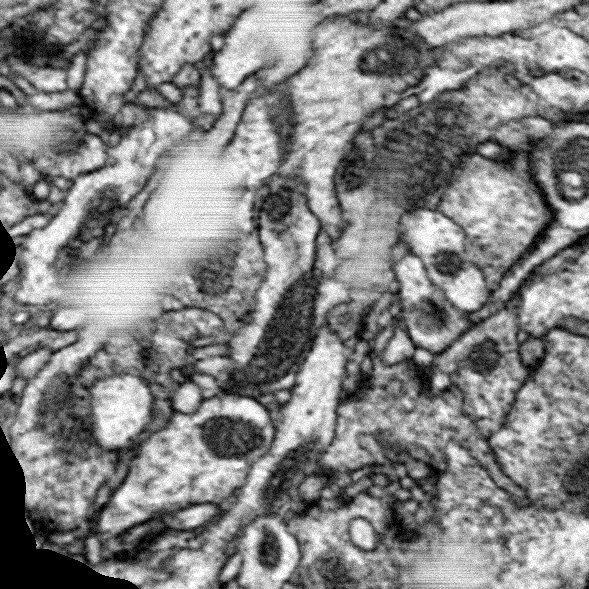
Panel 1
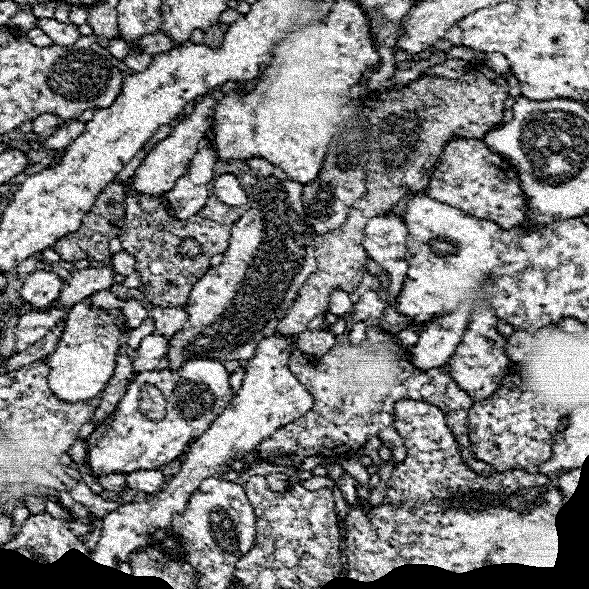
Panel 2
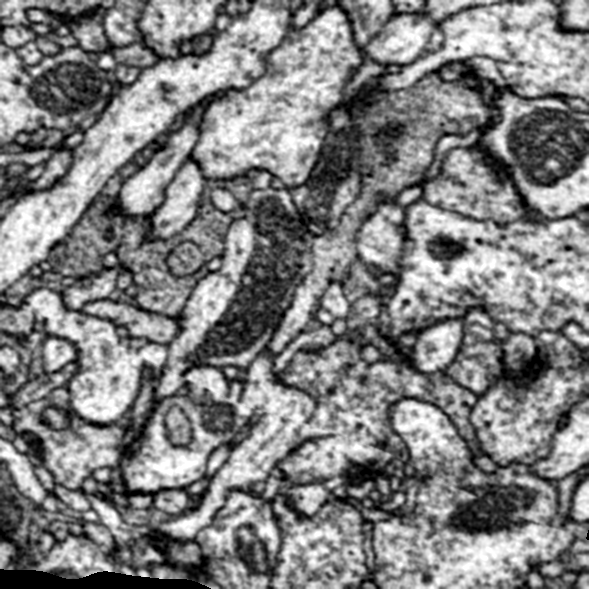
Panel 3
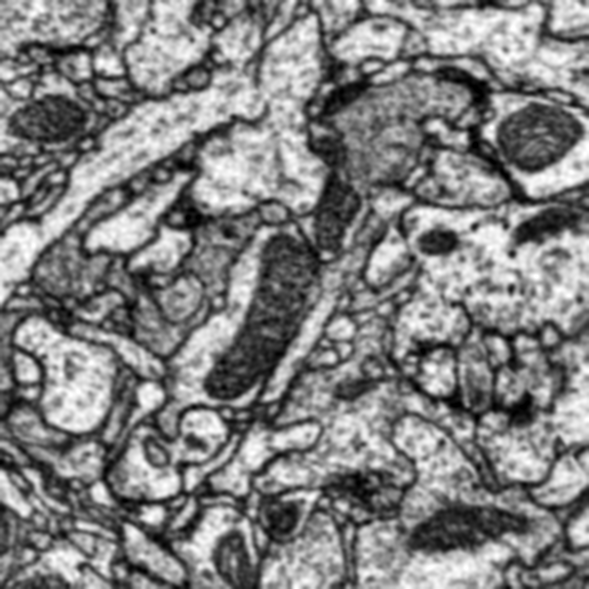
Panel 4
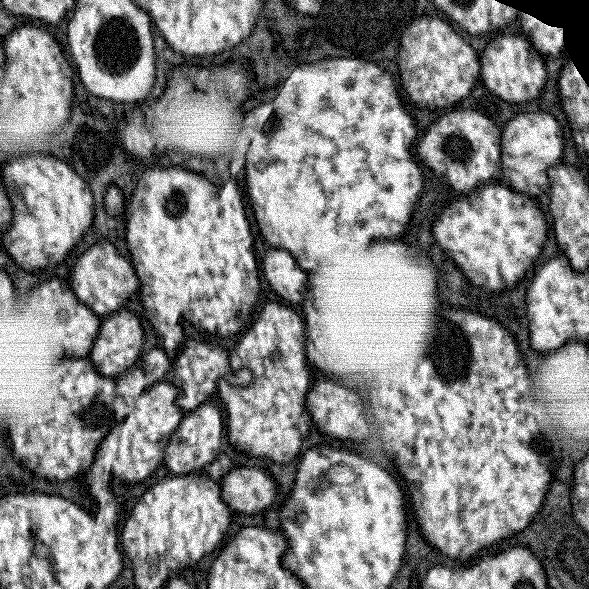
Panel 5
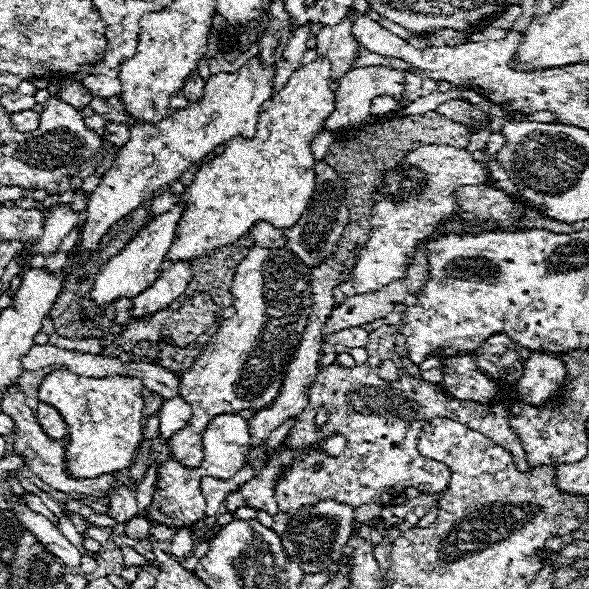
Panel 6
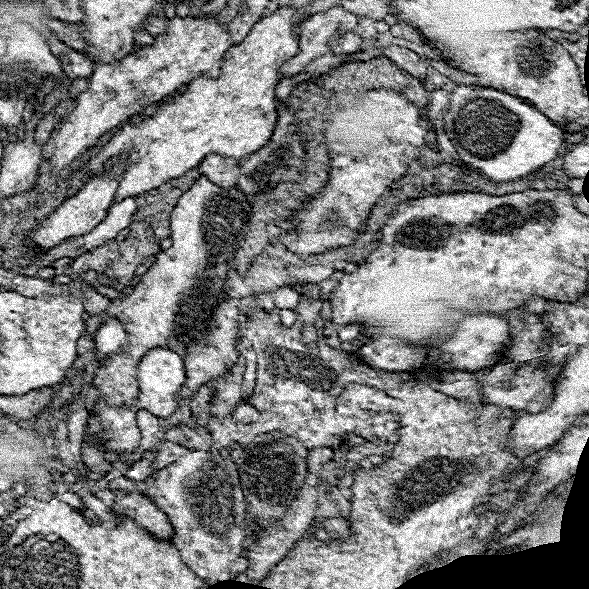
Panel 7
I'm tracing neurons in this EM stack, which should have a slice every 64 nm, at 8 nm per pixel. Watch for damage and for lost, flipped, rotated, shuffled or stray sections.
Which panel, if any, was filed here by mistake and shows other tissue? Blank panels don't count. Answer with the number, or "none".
5

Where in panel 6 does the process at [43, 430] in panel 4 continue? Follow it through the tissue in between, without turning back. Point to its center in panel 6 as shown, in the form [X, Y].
[45, 457]

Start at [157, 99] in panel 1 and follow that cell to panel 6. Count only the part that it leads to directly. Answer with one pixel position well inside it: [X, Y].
[113, 109]

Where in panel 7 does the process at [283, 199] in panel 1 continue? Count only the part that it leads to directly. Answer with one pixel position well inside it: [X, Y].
[173, 301]

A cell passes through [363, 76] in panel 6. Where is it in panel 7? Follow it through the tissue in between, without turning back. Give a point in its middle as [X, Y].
[313, 40]

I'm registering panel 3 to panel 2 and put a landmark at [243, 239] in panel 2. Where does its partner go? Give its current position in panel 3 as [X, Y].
[240, 247]

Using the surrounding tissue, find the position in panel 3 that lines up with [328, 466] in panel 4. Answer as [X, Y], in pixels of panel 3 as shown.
[347, 453]

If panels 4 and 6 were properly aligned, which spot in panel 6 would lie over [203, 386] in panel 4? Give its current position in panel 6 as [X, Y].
[228, 393]

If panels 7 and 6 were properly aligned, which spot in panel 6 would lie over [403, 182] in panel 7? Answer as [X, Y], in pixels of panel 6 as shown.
[452, 219]

